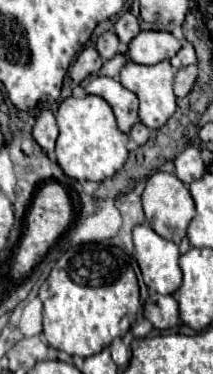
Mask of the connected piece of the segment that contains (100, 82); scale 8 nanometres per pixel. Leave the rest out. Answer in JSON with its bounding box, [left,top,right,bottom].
[85,75,139,133]

